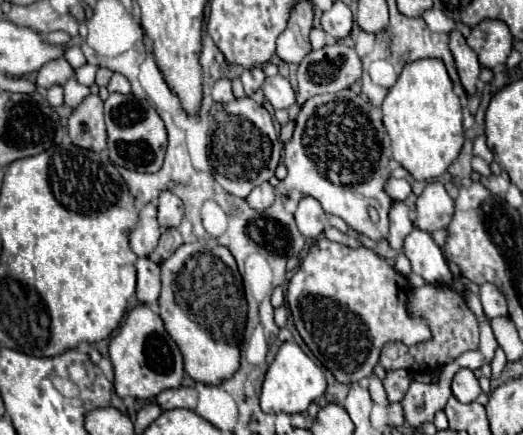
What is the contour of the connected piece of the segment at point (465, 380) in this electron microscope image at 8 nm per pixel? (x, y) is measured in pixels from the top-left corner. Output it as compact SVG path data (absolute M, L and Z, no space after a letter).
M460 369L452 381L452 393L460 403L472 403L482 393L482 389L470 369Z

